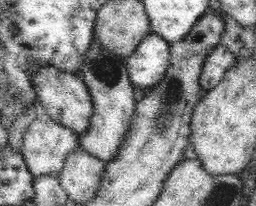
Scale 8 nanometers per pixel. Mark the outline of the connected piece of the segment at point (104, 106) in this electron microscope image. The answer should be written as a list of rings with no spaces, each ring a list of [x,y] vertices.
[[[93,40],[77,75],[85,82],[85,86],[89,87],[89,94],[93,98],[93,115],[90,116],[89,129],[80,136],[80,147],[84,147],[84,151],[93,156],[93,159],[100,159],[101,163],[107,165],[117,156],[118,148],[125,139],[130,119],[136,110],[134,87],[126,72],[126,60],[102,51],[100,44]]]

